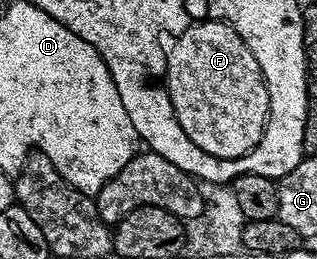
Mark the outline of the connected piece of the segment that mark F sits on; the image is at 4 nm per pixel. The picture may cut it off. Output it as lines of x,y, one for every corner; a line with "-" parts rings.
217,19
193,22
181,30
174,45
167,50
164,84
172,99
177,122
194,146
214,158
240,158
258,145
269,124
270,100
263,72
255,55
231,25

